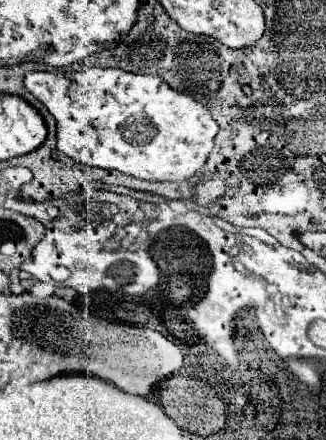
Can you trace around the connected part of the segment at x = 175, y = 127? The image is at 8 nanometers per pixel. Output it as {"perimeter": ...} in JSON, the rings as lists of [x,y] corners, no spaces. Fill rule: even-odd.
{"perimeter":[[[102,67],[78,73],[32,71],[26,75],[24,85],[54,115],[58,123],[58,149],[84,165],[114,169],[144,181],[184,181],[206,163],[214,147],[218,123],[212,119],[208,107],[188,93],[174,91],[158,75],[136,75]]]}

